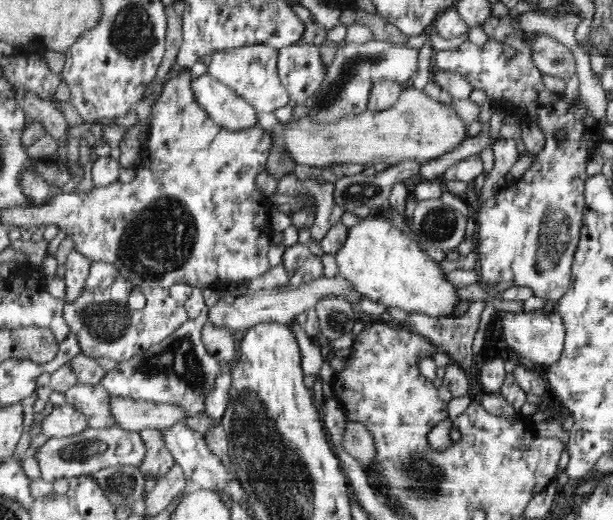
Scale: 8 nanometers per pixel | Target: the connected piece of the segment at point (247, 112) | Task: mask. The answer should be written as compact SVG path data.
M209 73L192 78L191 89L195 101L207 111L209 118L229 131L246 130L258 124L258 114L255 107L251 106L244 98L237 96L231 88L220 80L213 78Z

